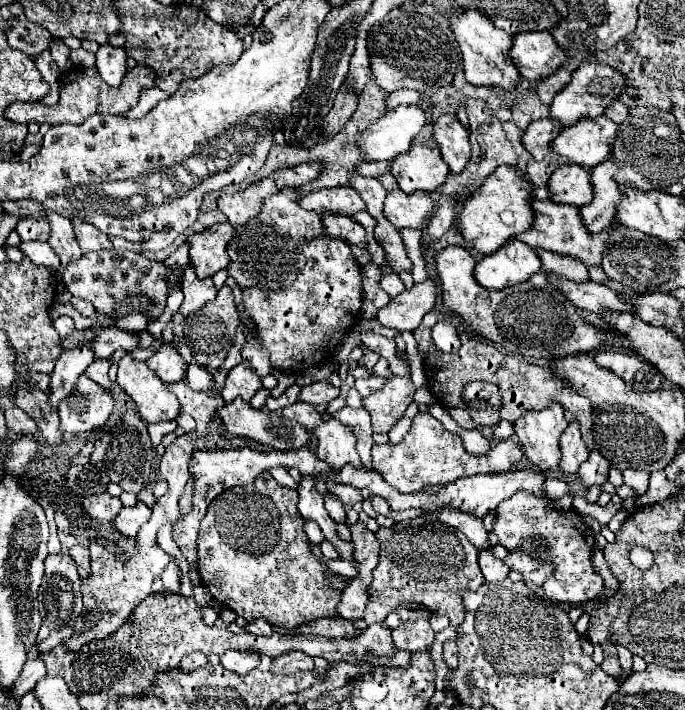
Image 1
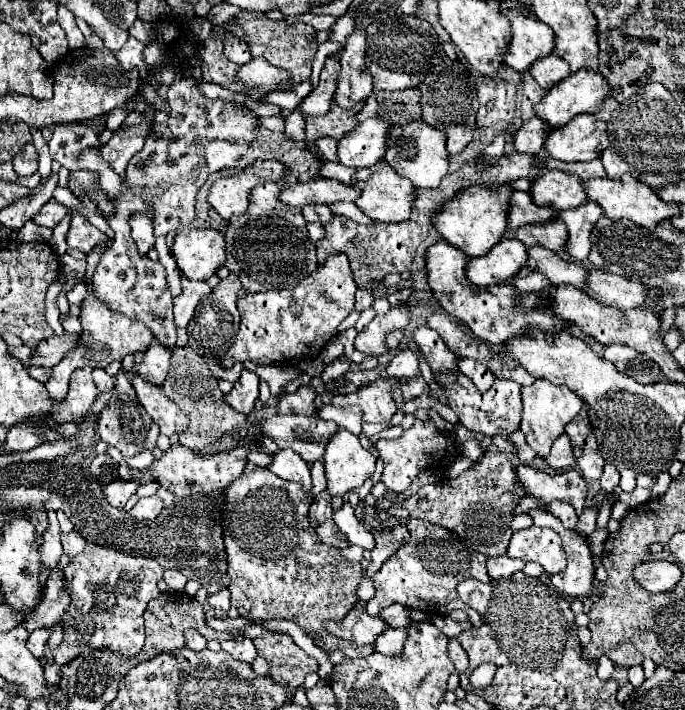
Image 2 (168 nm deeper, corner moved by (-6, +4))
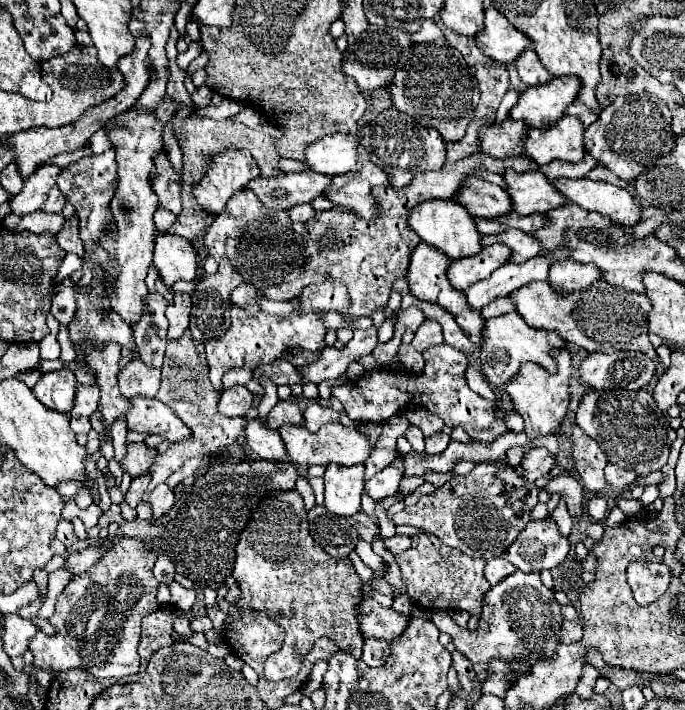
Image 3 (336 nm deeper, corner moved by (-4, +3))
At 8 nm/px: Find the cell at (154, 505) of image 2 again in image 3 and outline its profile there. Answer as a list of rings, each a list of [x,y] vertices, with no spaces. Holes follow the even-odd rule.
[[[159,484],[151,494],[149,494],[149,504],[153,512],[153,520],[161,518],[169,508],[173,506],[173,490],[167,484]]]

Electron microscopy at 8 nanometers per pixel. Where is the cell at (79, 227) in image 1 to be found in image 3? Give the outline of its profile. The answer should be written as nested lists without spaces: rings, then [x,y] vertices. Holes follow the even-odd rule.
[[[77,216],[67,220],[55,238],[57,238],[57,244],[65,252],[73,252],[79,258],[83,258],[85,250],[83,250],[83,244],[81,244],[81,238],[79,238],[79,218]]]

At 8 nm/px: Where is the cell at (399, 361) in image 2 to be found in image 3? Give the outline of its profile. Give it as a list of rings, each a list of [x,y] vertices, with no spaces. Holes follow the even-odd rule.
[[[425,320],[419,330],[415,332],[415,338],[411,342],[411,346],[419,352],[423,352],[425,348],[433,346],[433,344],[441,344],[443,342],[443,334],[441,334],[441,326],[435,320]]]

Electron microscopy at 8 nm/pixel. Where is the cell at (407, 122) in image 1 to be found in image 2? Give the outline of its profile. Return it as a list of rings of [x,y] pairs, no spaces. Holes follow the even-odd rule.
[[[381,117],[365,119],[347,135],[337,141],[337,159],[345,167],[371,167],[383,159],[385,135],[391,129],[391,121]]]

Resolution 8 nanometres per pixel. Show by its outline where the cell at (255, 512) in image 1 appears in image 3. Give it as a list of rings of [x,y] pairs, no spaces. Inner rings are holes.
[[[281,490],[261,498],[261,502],[251,512],[249,522],[237,540],[233,578],[241,588],[241,598],[237,600],[237,606],[251,610],[265,610],[269,618],[285,630],[283,648],[265,660],[265,676],[269,680],[293,678],[301,668],[301,656],[309,654],[319,638],[331,638],[343,652],[361,658],[363,636],[357,628],[357,604],[363,600],[361,578],[357,576],[349,558],[329,556],[311,538],[307,524],[307,510],[297,490]]]

